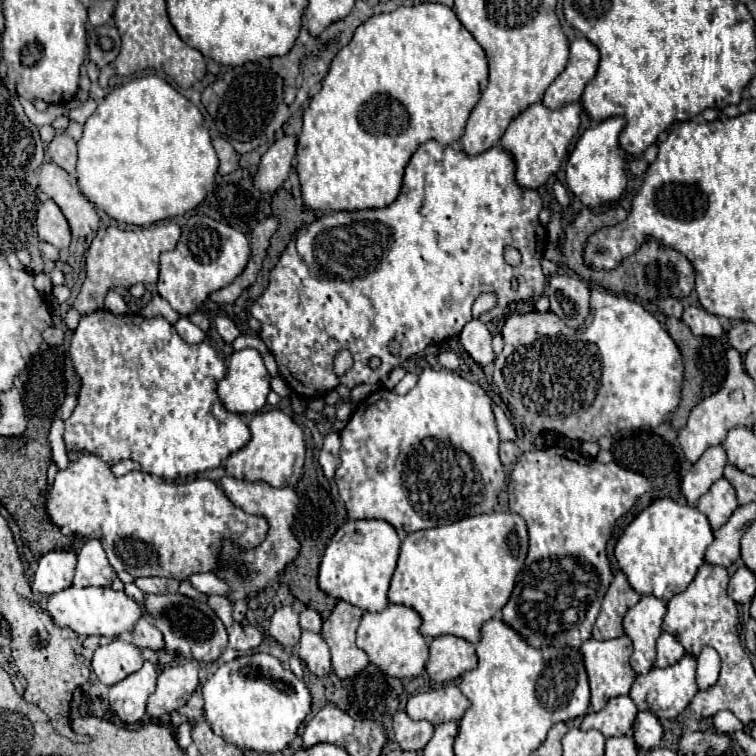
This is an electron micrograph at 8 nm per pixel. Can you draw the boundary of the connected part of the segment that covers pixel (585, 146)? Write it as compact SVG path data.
M612 116L606 118L602 122L598 122L596 126L588 128L578 144L576 150L570 154L566 166L568 166L568 188L580 198L582 204L594 208L600 206L604 202L612 202L618 200L626 188L626 170L624 170L624 158L620 156L620 144L618 144L618 136L622 132L622 128L626 126L626 118L624 116Z

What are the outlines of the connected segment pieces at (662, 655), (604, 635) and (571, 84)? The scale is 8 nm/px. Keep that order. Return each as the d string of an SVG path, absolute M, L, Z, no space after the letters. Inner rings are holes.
M662 632L662 636L658 638L656 652L658 652L658 656L656 656L656 666L658 668L666 668L668 664L676 664L686 654L686 650L678 642L678 638L670 636L668 632Z
M618 572L604 596L600 614L594 622L594 630L592 630L592 638L596 640L610 640L610 638L618 638L624 634L622 628L622 618L628 612L630 606L638 604L642 596L638 592L634 592L634 588L630 588L626 574Z
M582 36L574 38L570 44L568 64L564 72L548 86L542 104L550 110L556 110L570 102L580 100L584 86L594 78L598 70L598 62L600 62L598 48Z

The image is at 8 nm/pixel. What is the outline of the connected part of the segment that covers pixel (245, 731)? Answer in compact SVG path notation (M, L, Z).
M246 654L236 660L220 666L210 680L202 686L204 696L204 716L206 722L220 734L226 742L238 746L240 750L256 750L256 752L282 752L298 734L300 724L310 712L310 692L306 684L292 674L292 670L284 668L282 662L270 654Z

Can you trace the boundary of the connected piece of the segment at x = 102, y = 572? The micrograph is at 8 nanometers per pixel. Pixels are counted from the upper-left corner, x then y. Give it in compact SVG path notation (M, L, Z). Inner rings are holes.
M88 540L78 552L74 586L110 586L116 578L114 568L110 566L106 552L98 540Z

